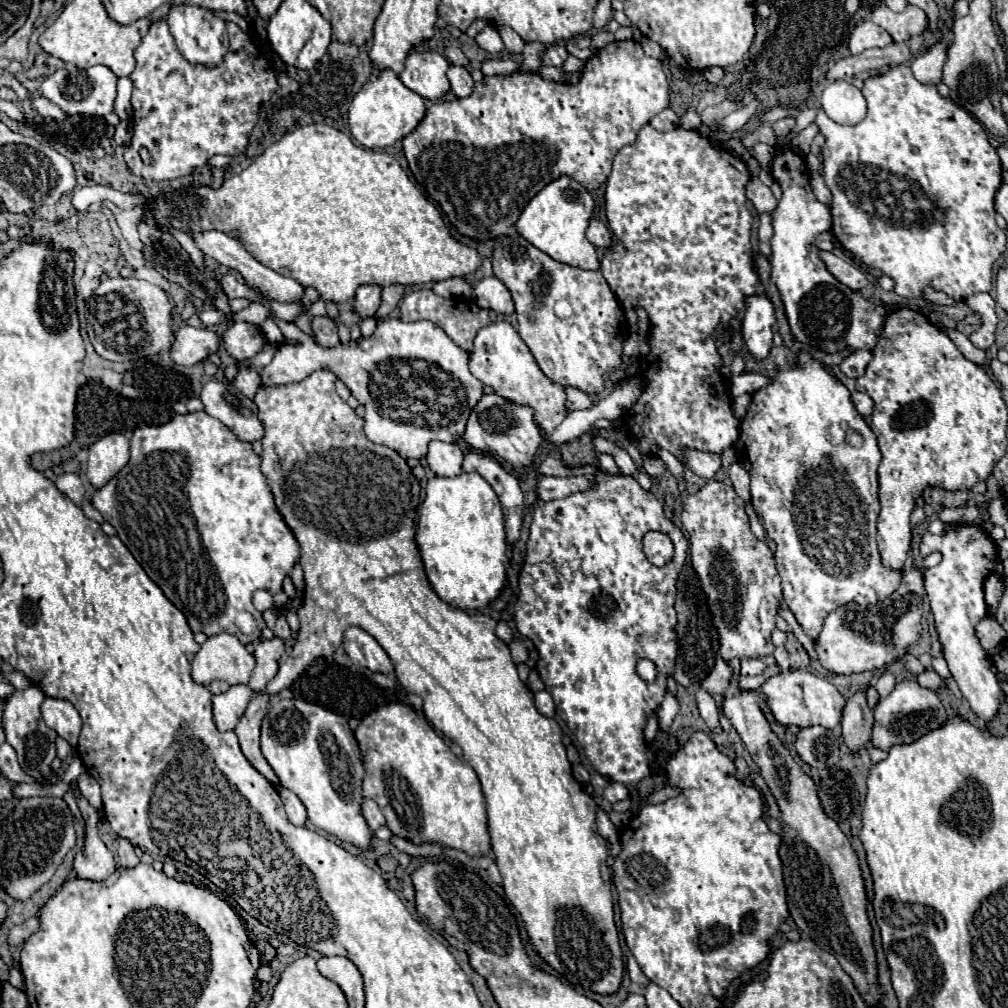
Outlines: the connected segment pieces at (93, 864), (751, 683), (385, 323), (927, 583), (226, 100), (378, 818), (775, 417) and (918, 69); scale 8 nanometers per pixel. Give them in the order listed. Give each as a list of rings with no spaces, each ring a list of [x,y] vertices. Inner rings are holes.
[[[74,787],[76,799],[78,799],[78,809],[88,823],[86,827],[86,839],[82,851],[74,857],[74,871],[78,879],[90,879],[90,881],[104,881],[116,871],[116,863],[112,853],[106,849],[106,845],[98,837],[98,819],[100,813],[80,795],[78,787]]]
[[[763,674],[756,676],[739,676],[738,685],[740,689],[757,689],[766,681]]]
[[[274,317],[274,323],[286,337],[302,343],[296,347],[282,345],[276,349],[272,363],[262,369],[262,385],[298,383],[312,371],[322,367],[332,369],[364,405],[366,437],[394,449],[404,459],[422,459],[428,453],[430,441],[458,441],[464,435],[468,411],[474,409],[484,395],[484,383],[468,371],[470,355],[432,321],[404,323],[400,319],[382,319],[372,337],[332,349],[316,345],[288,321]],[[424,361],[450,375],[428,375]]]
[[[952,525],[946,535],[932,535],[924,533],[920,543],[922,557],[930,555],[932,551],[942,553],[942,563],[928,569],[924,573],[924,587],[930,599],[930,607],[936,621],[936,631],[940,635],[940,643],[944,649],[944,659],[956,679],[964,699],[970,703],[972,713],[980,719],[990,723],[1000,709],[1002,691],[994,671],[990,669],[988,653],[982,649],[980,641],[974,635],[974,625],[984,619],[986,615],[986,601],[984,601],[984,579],[994,571],[996,543],[980,531],[976,525]]]
[[[158,21],[150,25],[150,31],[142,39],[140,47],[134,51],[136,69],[130,75],[134,81],[134,91],[132,91],[134,137],[126,147],[124,161],[128,163],[134,175],[152,179],[152,181],[176,179],[176,177],[188,175],[196,167],[206,165],[208,159],[214,155],[236,157],[246,149],[248,137],[254,125],[258,123],[260,105],[270,101],[278,83],[276,83],[276,71],[258,53],[256,45],[236,23],[228,23],[228,35],[230,35],[230,49],[224,61],[218,67],[210,69],[204,65],[190,65],[178,53],[166,21]]]
[[[364,799],[364,803],[362,803],[362,813],[364,813],[364,817],[366,817],[366,821],[368,821],[368,825],[370,825],[372,831],[376,831],[378,827],[386,825],[386,819],[384,819],[380,807],[378,807],[372,799]]]
[[[800,353],[798,355],[798,367],[796,369],[788,369],[782,371],[774,377],[774,383],[762,387],[760,391],[756,391],[752,395],[752,403],[748,407],[746,417],[742,419],[740,425],[740,437],[734,443],[736,449],[736,459],[738,463],[750,473],[752,481],[750,481],[750,491],[752,491],[752,507],[756,509],[756,513],[762,517],[764,521],[764,531],[768,533],[768,537],[776,543],[776,567],[782,579],[782,591],[784,591],[784,601],[788,605],[788,609],[794,613],[796,621],[802,625],[804,633],[816,641],[818,633],[822,631],[822,623],[826,619],[828,613],[832,613],[834,609],[846,605],[846,603],[856,603],[856,605],[874,605],[878,601],[884,601],[888,595],[892,595],[900,581],[904,571],[896,571],[896,569],[888,569],[878,553],[878,543],[876,543],[876,519],[880,513],[880,503],[878,503],[878,465],[880,465],[880,449],[876,445],[876,435],[872,433],[872,429],[868,427],[868,423],[864,421],[864,417],[856,411],[852,399],[850,399],[850,391],[838,383],[834,377],[828,375],[828,371],[820,365],[820,361],[816,361],[812,355],[808,353]]]
[[[942,29],[942,43],[930,47],[922,57],[916,57],[912,61],[912,73],[920,83],[926,85],[938,85],[942,81],[942,65],[946,61],[946,47],[952,41],[952,29]]]

